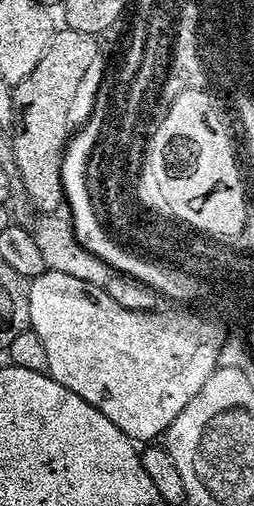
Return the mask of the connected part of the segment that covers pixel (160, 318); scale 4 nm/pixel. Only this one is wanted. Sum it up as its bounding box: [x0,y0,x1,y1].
[29,268,227,443]

